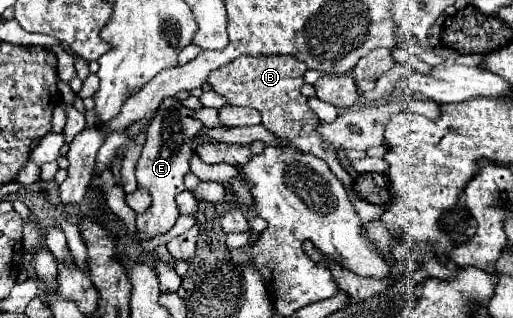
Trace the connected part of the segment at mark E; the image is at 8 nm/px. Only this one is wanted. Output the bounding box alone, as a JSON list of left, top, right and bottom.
[136,97,202,241]

